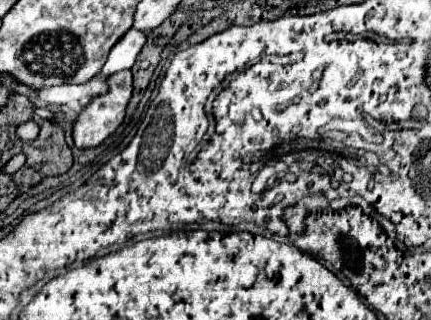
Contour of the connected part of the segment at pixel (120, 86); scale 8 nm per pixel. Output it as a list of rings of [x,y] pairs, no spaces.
[[[118,71],[108,79],[108,93],[92,97],[72,123],[76,147],[100,145],[124,119],[126,105],[132,95],[132,73]]]

